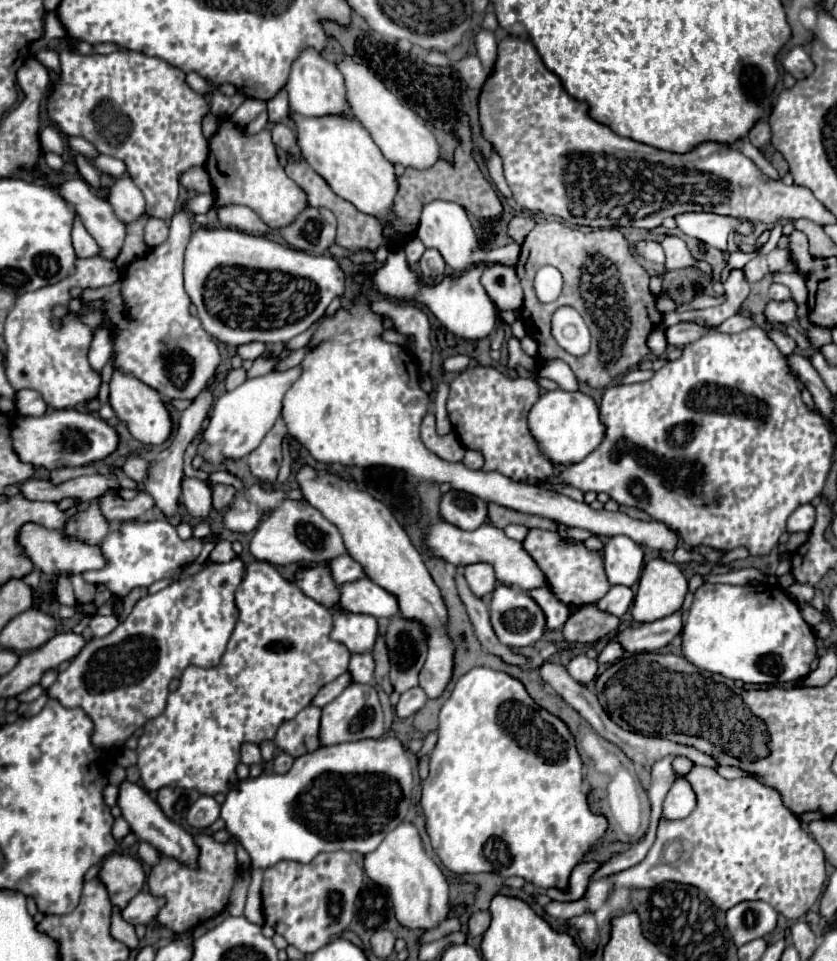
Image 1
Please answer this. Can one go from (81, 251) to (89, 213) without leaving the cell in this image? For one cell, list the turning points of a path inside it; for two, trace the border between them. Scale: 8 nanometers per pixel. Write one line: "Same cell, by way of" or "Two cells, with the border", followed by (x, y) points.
Two cells, with the border (77, 216), (80, 216), (86, 231), (90, 233), (98, 244), (99, 256)

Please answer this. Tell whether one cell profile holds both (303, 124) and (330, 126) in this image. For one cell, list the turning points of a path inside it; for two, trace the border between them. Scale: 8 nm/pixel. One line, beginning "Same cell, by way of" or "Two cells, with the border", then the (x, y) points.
Same cell, by way of (317, 121)

